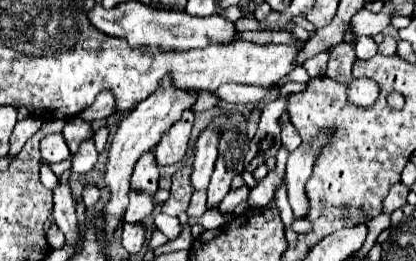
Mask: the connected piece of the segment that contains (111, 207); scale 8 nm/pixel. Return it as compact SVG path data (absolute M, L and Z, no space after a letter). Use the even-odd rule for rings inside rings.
M168 79L162 81L160 89L146 97L142 103L136 105L134 111L130 111L130 115L126 115L126 119L122 119L122 123L118 125L112 143L110 143L110 151L108 151L108 161L104 167L104 183L110 191L110 199L104 205L102 213L98 213L98 231L102 235L102 239L106 241L106 245L112 243L116 229L120 227L120 223L124 223L124 211L128 207L128 189L130 189L130 175L134 169L134 163L148 151L152 151L160 137L172 127L174 121L180 119L184 109L192 107L192 97L188 97L188 91L182 89L172 89L172 83Z

